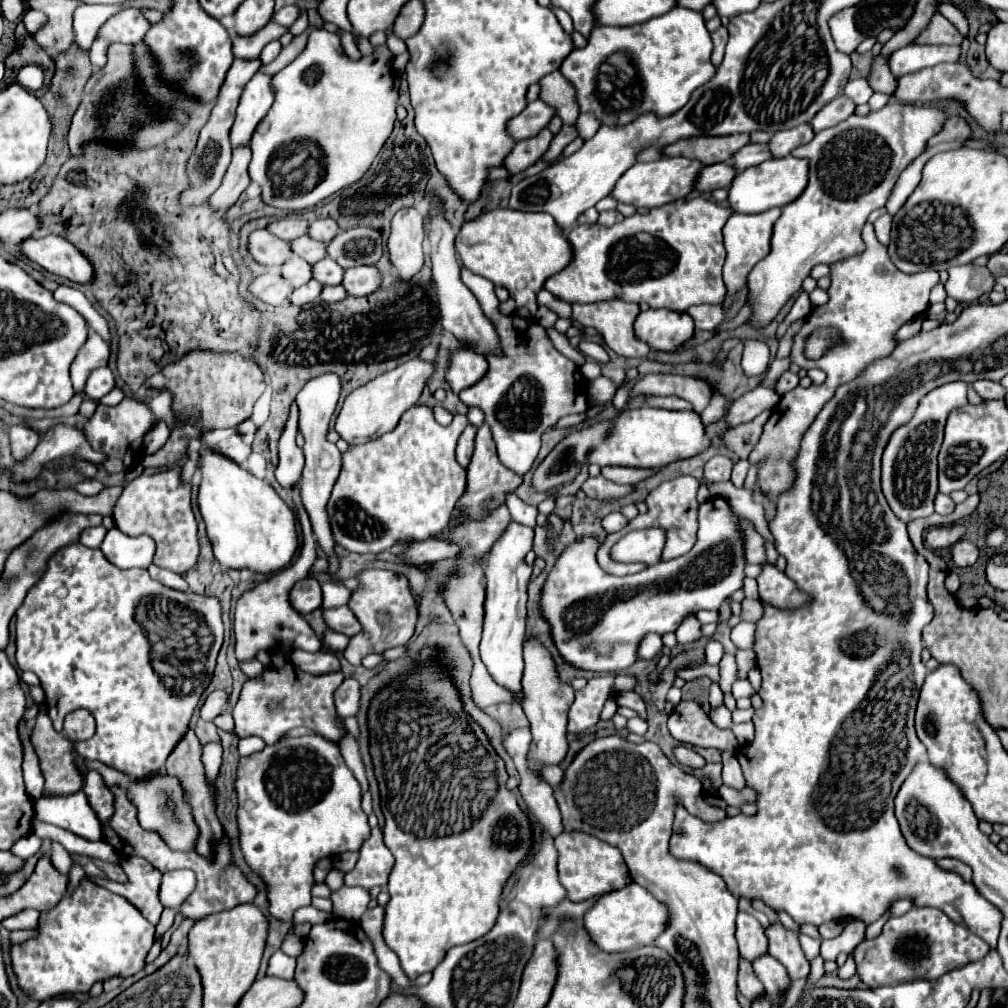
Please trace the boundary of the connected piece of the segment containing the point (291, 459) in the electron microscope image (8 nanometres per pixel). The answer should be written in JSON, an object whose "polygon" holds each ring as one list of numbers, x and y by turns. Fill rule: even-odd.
{"polygon":[[293,403,279,439,279,465,275,469,275,477,279,485,285,489,291,489,301,479,303,449,299,449,295,443,297,433,299,433,299,407,297,403]]}

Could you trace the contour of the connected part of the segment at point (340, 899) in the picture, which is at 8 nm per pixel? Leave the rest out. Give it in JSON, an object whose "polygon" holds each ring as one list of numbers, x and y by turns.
{"polygon":[[341,887,331,893,331,901,339,917,357,921,367,911,369,897,361,887]]}

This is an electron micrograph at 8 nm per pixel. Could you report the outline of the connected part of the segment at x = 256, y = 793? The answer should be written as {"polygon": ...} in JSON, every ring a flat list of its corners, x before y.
{"polygon":[[305,735,305,737,289,737,289,739,281,739,279,743,271,745,271,747,265,747,263,751,259,753,253,753,251,757,241,757,239,761,239,771,237,771,237,795,239,795,239,811,237,811,237,817,239,817,239,831,241,831,241,849,243,849,243,855,245,855,245,861,249,863,249,867,253,871,257,871,265,883,269,885,269,903,271,903,271,915,287,921,293,917,293,913,299,909,299,907,305,907,311,903,311,885,315,883,313,881,313,865,317,859,321,857,333,857,333,855,339,855,343,851,357,851,361,847,361,843,369,837,369,825,367,825,367,815,361,811,361,789,359,789,359,783,357,779,353,777,353,773,345,767,343,763,343,757,339,753,339,747,323,737,317,737,317,735]]}

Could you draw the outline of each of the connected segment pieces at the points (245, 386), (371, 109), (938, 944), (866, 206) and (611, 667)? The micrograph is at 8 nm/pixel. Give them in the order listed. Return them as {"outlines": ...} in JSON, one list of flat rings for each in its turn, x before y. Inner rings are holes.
{"outlines":[[[193,349,181,359,175,359,169,363,169,367,149,377,147,385,173,391,173,409,181,411,187,417,187,423,193,423,199,431,237,427,251,417,255,401,265,393,267,387,265,375,255,361,239,353,215,353,205,349]],[[325,29,311,31,303,53,271,79,275,101,253,133,253,159,248,167,249,177,251,181,259,183,263,201,267,205,283,211,311,209,339,189,359,181,361,175,371,167,395,123,397,91,393,89,393,75,391,67,387,67,387,55,391,55,391,51,387,47,379,47,375,49,375,55,363,57,361,61,351,61,343,53,337,35,327,33]],[[913,907,901,917,891,917,883,925,879,937,861,943,855,949,855,963,861,981,875,989,919,979,935,981,957,967,965,967,965,963,983,959,987,951,989,945,983,939,973,935,963,925,953,923,941,909]],[[889,103,881,111,869,113,865,117,851,115,849,119,841,121,839,125,817,133,807,145,801,145,793,151,793,157,809,159,809,183,805,191,789,205,781,209,781,217,777,227,773,229,771,237,771,251,765,259,761,259,747,277,749,285,749,299,753,305,753,315,749,321,755,327,763,327,771,323,771,319,779,313,779,309,787,303,787,299,801,289,803,279,809,275,813,265,819,263,835,263,843,257,857,255,863,251,861,229,871,211,885,207,887,197,899,177,899,173,925,151,925,143,933,137,945,121,945,115,939,109,919,107,919,105,903,105,903,103]],[[711,497,705,503,699,505,699,531,697,531,697,543,695,547,677,559,671,561,655,561,649,563,647,569,639,571,631,577,615,577,601,571,597,565,597,547,601,545,595,535,585,535,571,545,565,547,565,551,555,561,553,569,549,571,543,589,541,589,541,601,539,601,539,613,541,617,551,625,551,637,555,641,555,647,559,655,575,669,581,671,597,671,597,673,613,673,613,671,625,671,631,667,637,659,637,645,645,633,667,633,675,631,681,623,681,619,687,613,697,613,699,609,713,609,717,611,721,603,735,593,743,585,743,545,741,545,741,533,737,525,739,517,731,511,729,503,721,497]]]}

